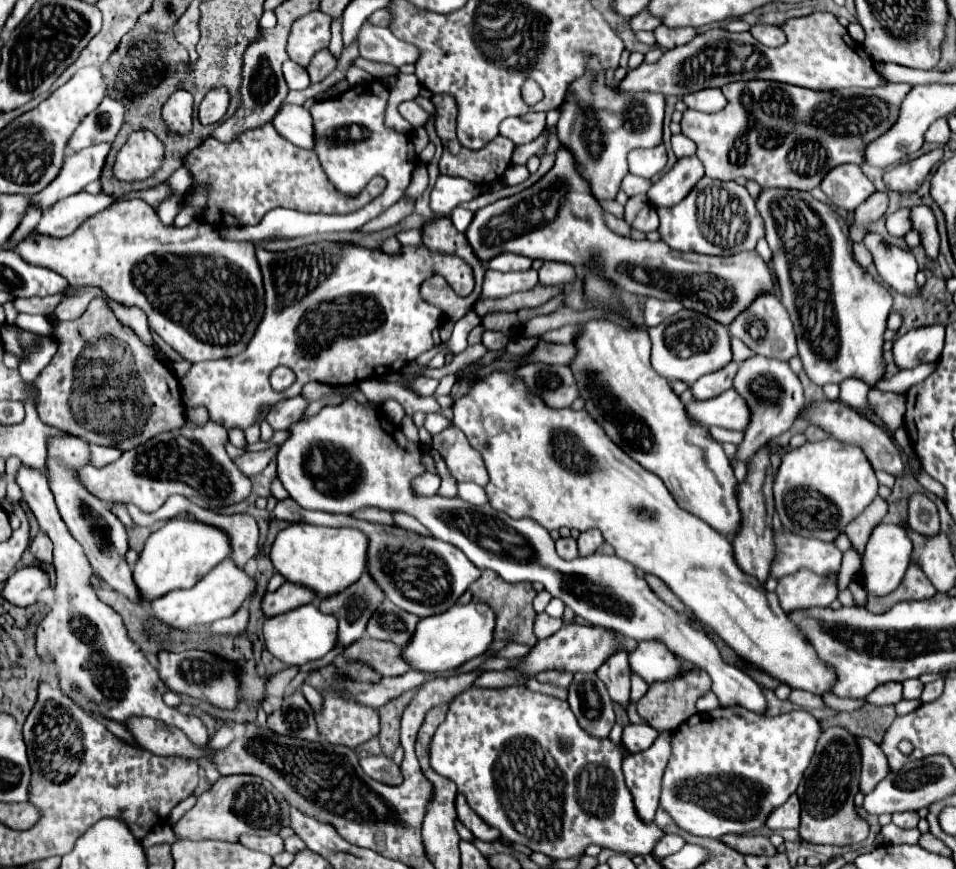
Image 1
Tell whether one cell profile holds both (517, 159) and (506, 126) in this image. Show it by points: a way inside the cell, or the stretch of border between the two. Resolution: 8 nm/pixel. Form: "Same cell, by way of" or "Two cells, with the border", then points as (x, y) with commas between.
Two cells, with the border (515, 146), (531, 143), (532, 141), (534, 141), (534, 139), (537, 139), (545, 131), (545, 128), (547, 128)

